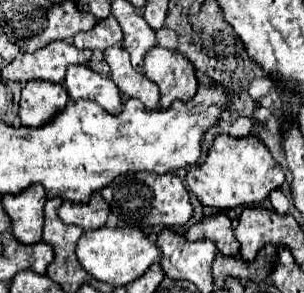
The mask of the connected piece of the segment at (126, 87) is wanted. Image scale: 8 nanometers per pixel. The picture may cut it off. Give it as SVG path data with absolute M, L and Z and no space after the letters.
M120 45L108 47L104 53L104 59L110 65L112 81L118 85L122 93L140 99L146 105L146 109L156 109L160 105L158 85L148 81L144 73L138 73L132 69L130 57Z

